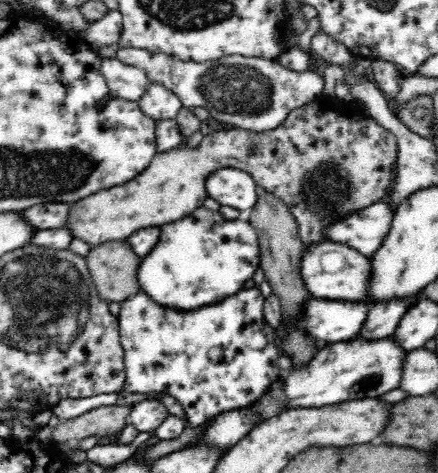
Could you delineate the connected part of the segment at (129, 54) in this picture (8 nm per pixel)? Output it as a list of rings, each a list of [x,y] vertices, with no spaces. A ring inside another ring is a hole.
[[[119,48],[116,58],[121,62],[145,70],[148,79],[161,83],[175,92],[182,105],[203,106],[218,123],[263,132],[279,126],[285,117],[321,95],[323,76],[316,72],[293,72],[278,62],[236,55],[207,60],[207,62],[181,62],[164,54],[151,54],[136,48]]]

